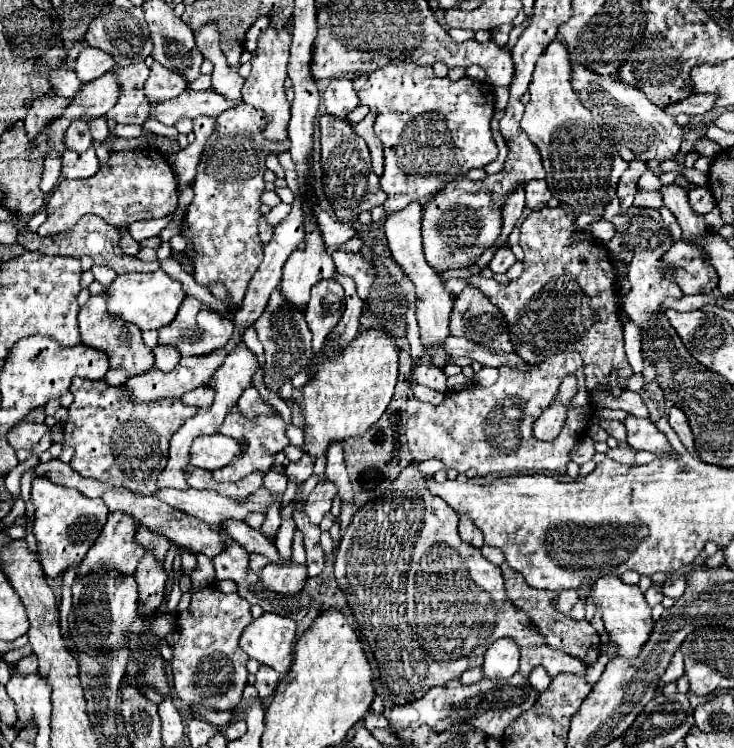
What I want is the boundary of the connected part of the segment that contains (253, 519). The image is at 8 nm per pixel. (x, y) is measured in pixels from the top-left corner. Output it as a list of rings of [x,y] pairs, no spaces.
[[[256,513],[256,515],[248,515],[246,519],[244,519],[244,523],[246,525],[250,525],[252,529],[256,529],[256,531],[260,531],[264,537],[268,537],[272,543],[274,543],[274,539],[276,539],[276,535],[266,535],[264,531],[262,531],[262,523],[264,523],[264,519],[266,519],[266,513]]]

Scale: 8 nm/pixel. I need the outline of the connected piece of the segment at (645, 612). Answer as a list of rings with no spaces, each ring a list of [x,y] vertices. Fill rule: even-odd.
[[[600,577],[588,595],[586,601],[592,601],[604,615],[604,625],[610,635],[610,641],[618,647],[616,655],[634,659],[640,655],[644,643],[650,639],[650,633],[654,629],[654,619],[652,619],[652,609],[644,599],[644,593],[640,591],[638,585],[626,585],[618,577]]]

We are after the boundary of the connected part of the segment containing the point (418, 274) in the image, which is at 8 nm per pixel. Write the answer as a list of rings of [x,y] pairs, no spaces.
[[[416,201],[416,203],[410,203],[408,207],[404,207],[402,211],[390,213],[384,223],[384,233],[386,233],[388,247],[392,251],[394,261],[400,265],[404,275],[416,287],[416,319],[418,319],[418,327],[420,327],[420,341],[422,341],[426,353],[432,357],[432,365],[438,369],[444,369],[448,365],[450,355],[446,351],[442,351],[442,343],[450,335],[448,325],[450,325],[450,313],[452,313],[456,295],[444,287],[444,283],[440,281],[436,271],[432,271],[432,267],[428,267],[428,263],[424,259],[422,239],[420,239],[420,207],[422,205]]]

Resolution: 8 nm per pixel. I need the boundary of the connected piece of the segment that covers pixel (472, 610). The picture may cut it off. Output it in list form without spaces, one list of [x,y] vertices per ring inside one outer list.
[[[414,465],[402,469],[402,473],[392,481],[396,487],[388,491],[388,503],[396,499],[400,507],[408,503],[408,511],[412,511],[412,519],[416,519],[416,535],[424,539],[424,543],[416,543],[412,547],[412,563],[408,563],[408,575],[404,575],[404,583],[400,583],[400,591],[388,591],[388,595],[372,595],[372,591],[362,591],[364,585],[370,585],[370,571],[372,571],[372,535],[380,535],[380,527],[372,527],[372,507],[360,507],[354,513],[352,523],[344,531],[338,551],[334,573],[340,583],[340,589],[346,593],[350,603],[352,615],[358,623],[358,633],[364,647],[370,651],[372,659],[376,661],[376,693],[390,709],[394,705],[404,705],[416,701],[426,695],[428,689],[436,685],[444,685],[452,679],[458,679],[466,669],[482,665],[484,651],[502,637],[514,637],[522,647],[522,671],[528,675],[534,667],[544,665],[550,677],[558,673],[571,673],[578,676],[586,674],[586,664],[562,651],[556,651],[546,645],[546,639],[532,623],[532,619],[514,607],[506,597],[502,571],[498,565],[486,561],[480,549],[464,543],[458,535],[458,513],[438,495],[430,493],[426,481],[432,475],[420,473]]]

